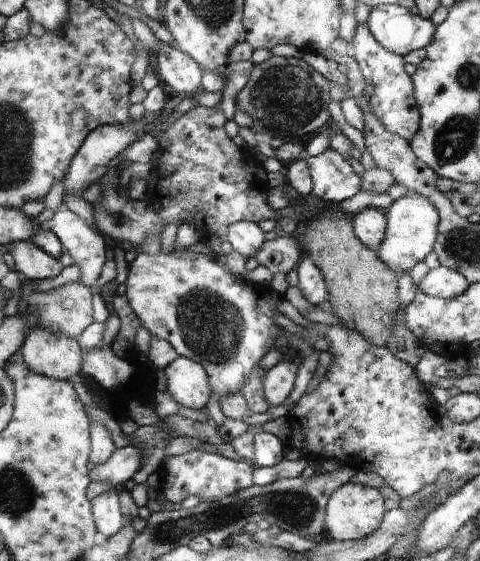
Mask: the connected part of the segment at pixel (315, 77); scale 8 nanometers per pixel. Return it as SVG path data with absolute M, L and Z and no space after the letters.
M270 56L255 64L250 79L237 94L238 108L252 118L251 130L259 136L267 134L295 141L319 131L331 118L327 109L332 81L307 64L302 58Z

